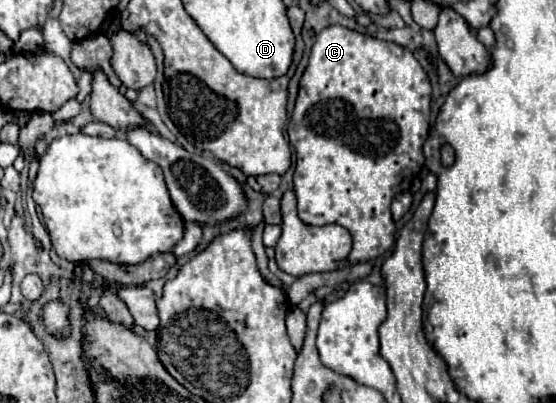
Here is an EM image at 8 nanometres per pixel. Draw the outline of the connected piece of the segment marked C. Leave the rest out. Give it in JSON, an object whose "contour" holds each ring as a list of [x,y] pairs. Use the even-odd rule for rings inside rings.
{"contour":[[[327,26],[313,42],[287,128],[289,142],[297,154],[293,190],[299,202],[299,218],[305,224],[339,224],[351,232],[351,264],[373,260],[385,254],[395,242],[395,224],[389,206],[393,196],[411,184],[425,162],[423,142],[429,134],[429,94],[429,78],[407,48],[343,26]]]}

